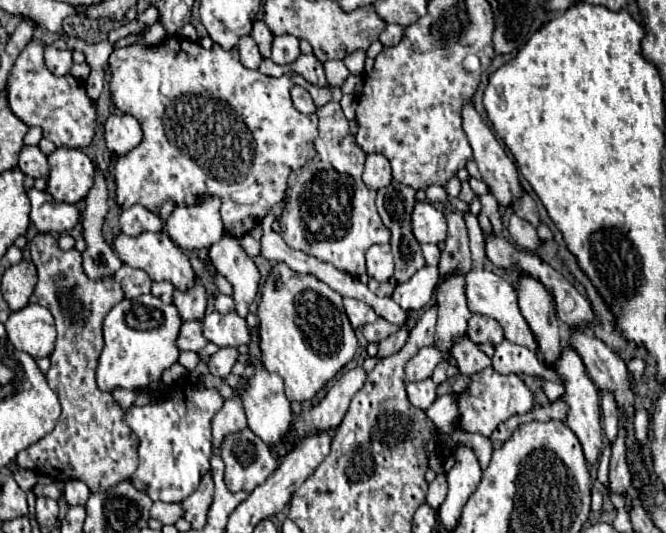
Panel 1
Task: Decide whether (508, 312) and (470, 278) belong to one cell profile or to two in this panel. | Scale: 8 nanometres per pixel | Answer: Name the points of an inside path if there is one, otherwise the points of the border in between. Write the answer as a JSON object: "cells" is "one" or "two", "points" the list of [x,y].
{"cells":"one","points":[[488,289]]}

